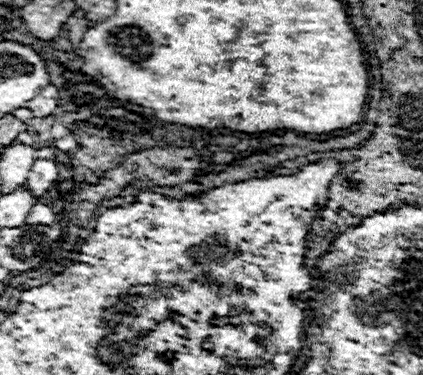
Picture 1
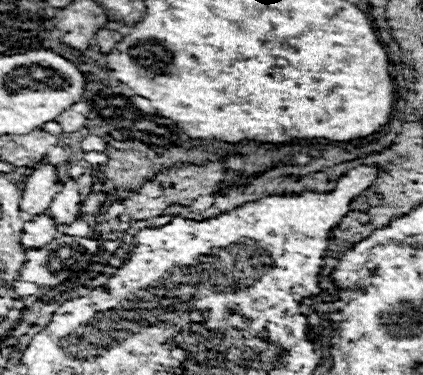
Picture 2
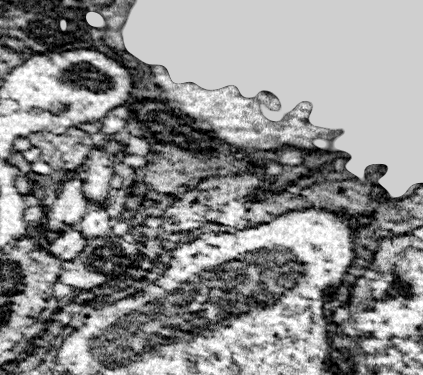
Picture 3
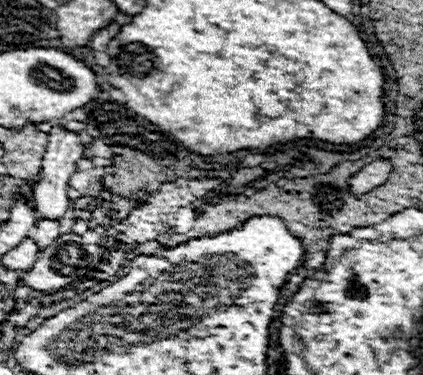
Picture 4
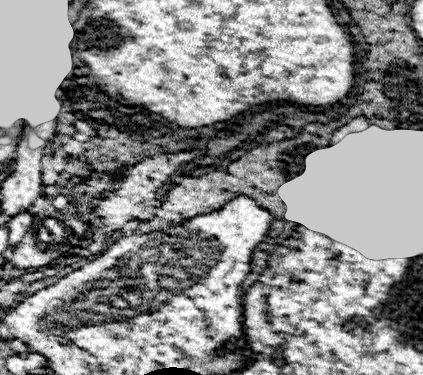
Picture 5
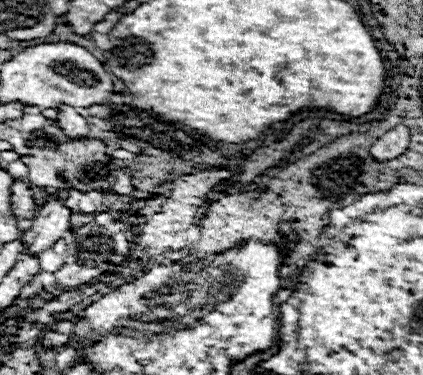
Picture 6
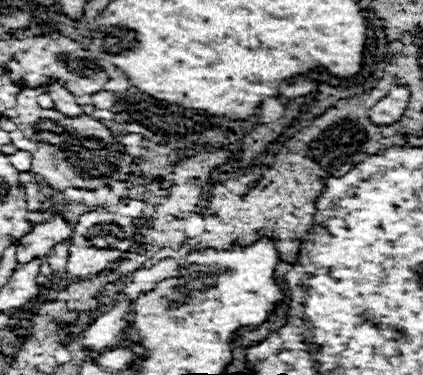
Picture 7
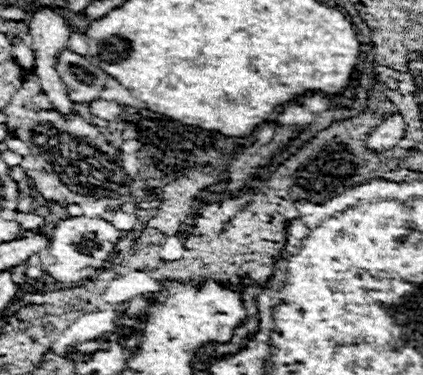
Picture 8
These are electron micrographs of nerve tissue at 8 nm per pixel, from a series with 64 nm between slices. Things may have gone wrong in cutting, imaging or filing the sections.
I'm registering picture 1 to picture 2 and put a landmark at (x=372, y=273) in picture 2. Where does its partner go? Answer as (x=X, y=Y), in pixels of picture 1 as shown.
(x=344, y=261)

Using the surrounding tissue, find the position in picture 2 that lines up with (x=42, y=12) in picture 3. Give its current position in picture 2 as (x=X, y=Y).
(x=2, y=11)

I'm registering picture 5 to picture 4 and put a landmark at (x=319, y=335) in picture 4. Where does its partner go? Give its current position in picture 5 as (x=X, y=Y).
(x=297, y=304)

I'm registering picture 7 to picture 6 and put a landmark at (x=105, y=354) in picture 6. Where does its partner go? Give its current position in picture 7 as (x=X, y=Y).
(x=116, y=341)

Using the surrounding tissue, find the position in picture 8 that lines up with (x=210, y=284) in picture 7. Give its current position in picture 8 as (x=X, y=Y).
(x=184, y=302)

